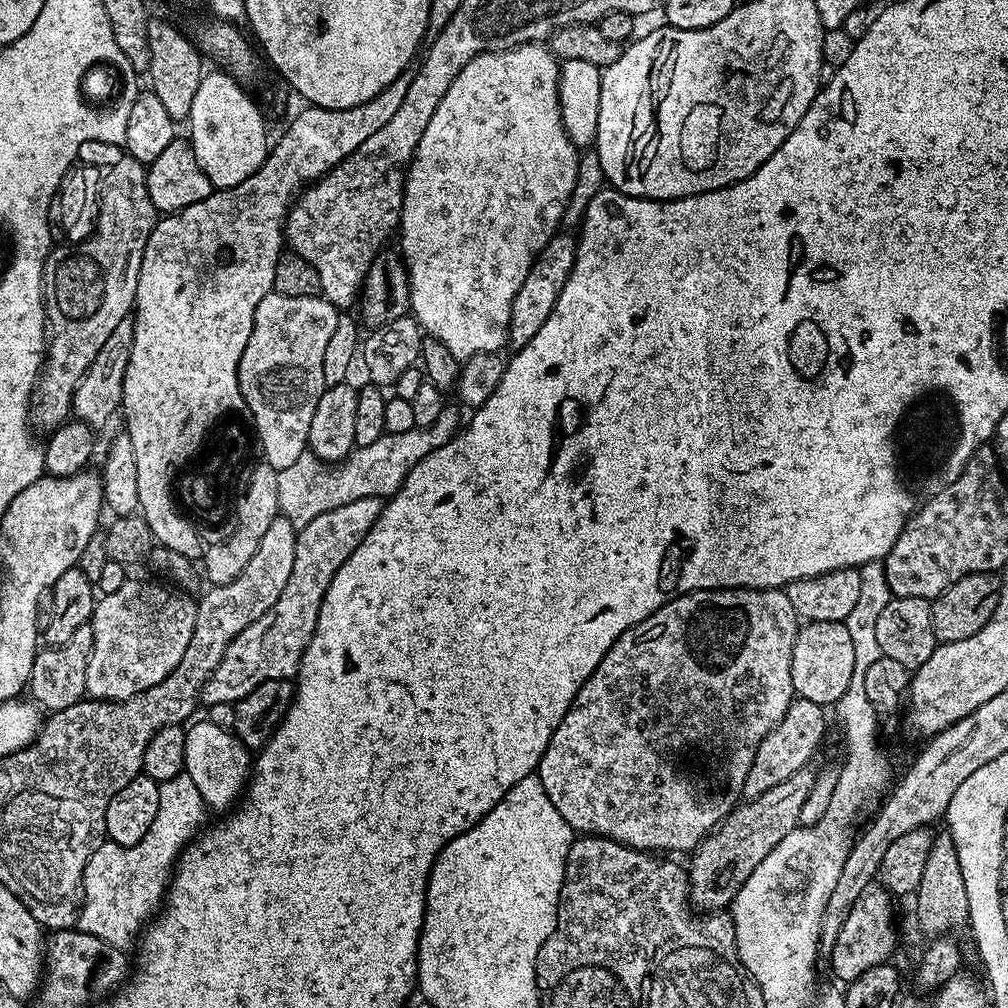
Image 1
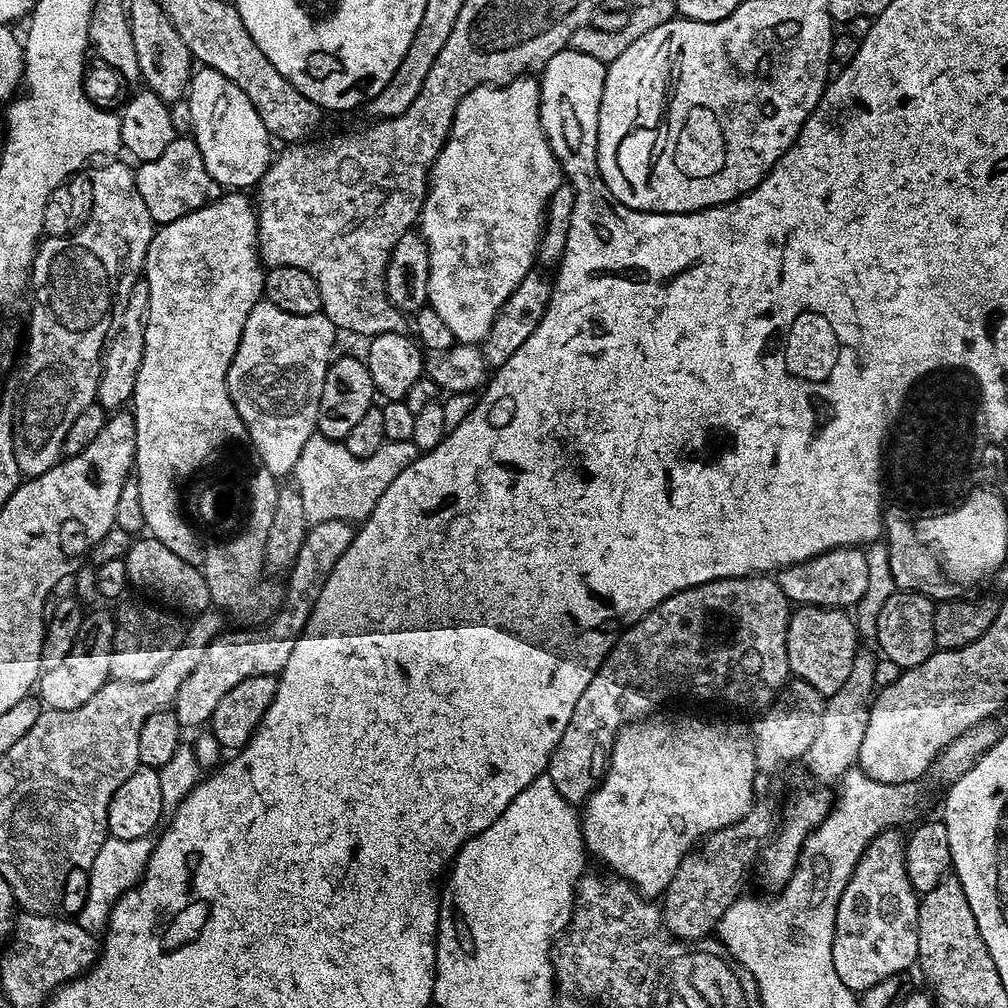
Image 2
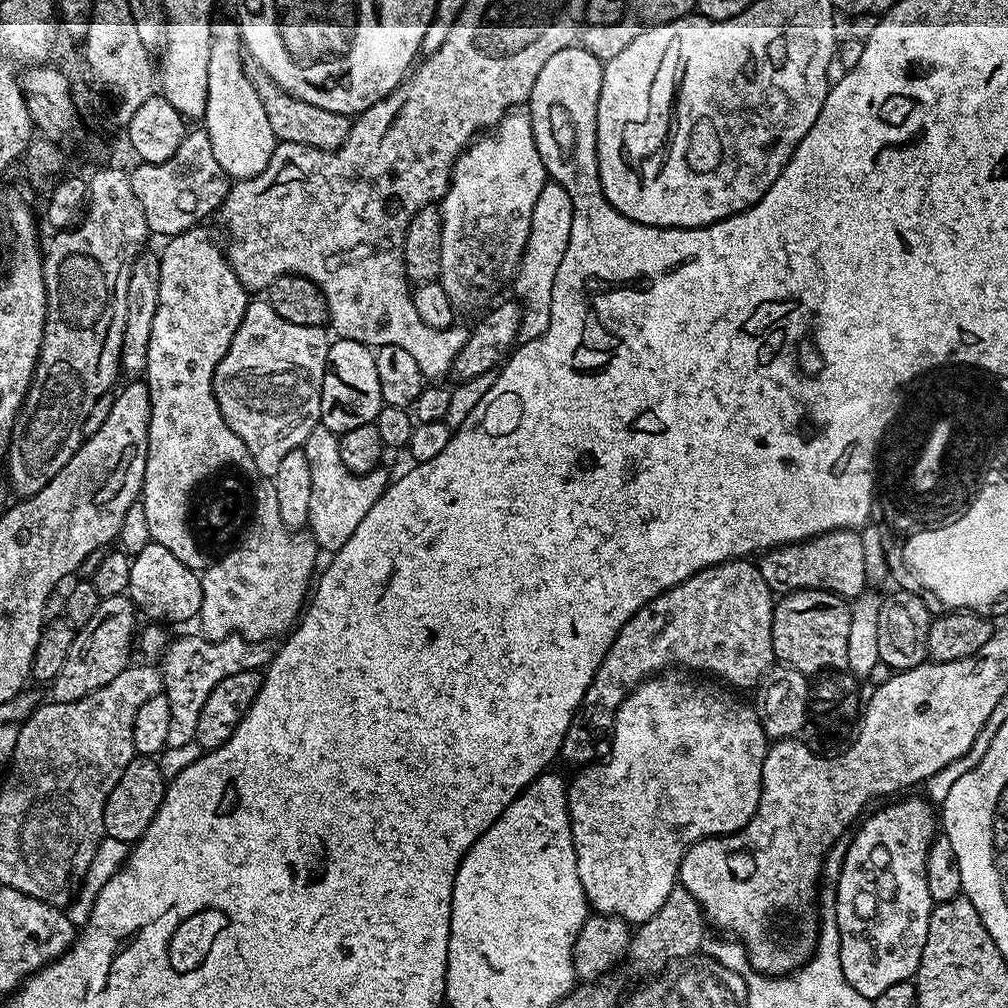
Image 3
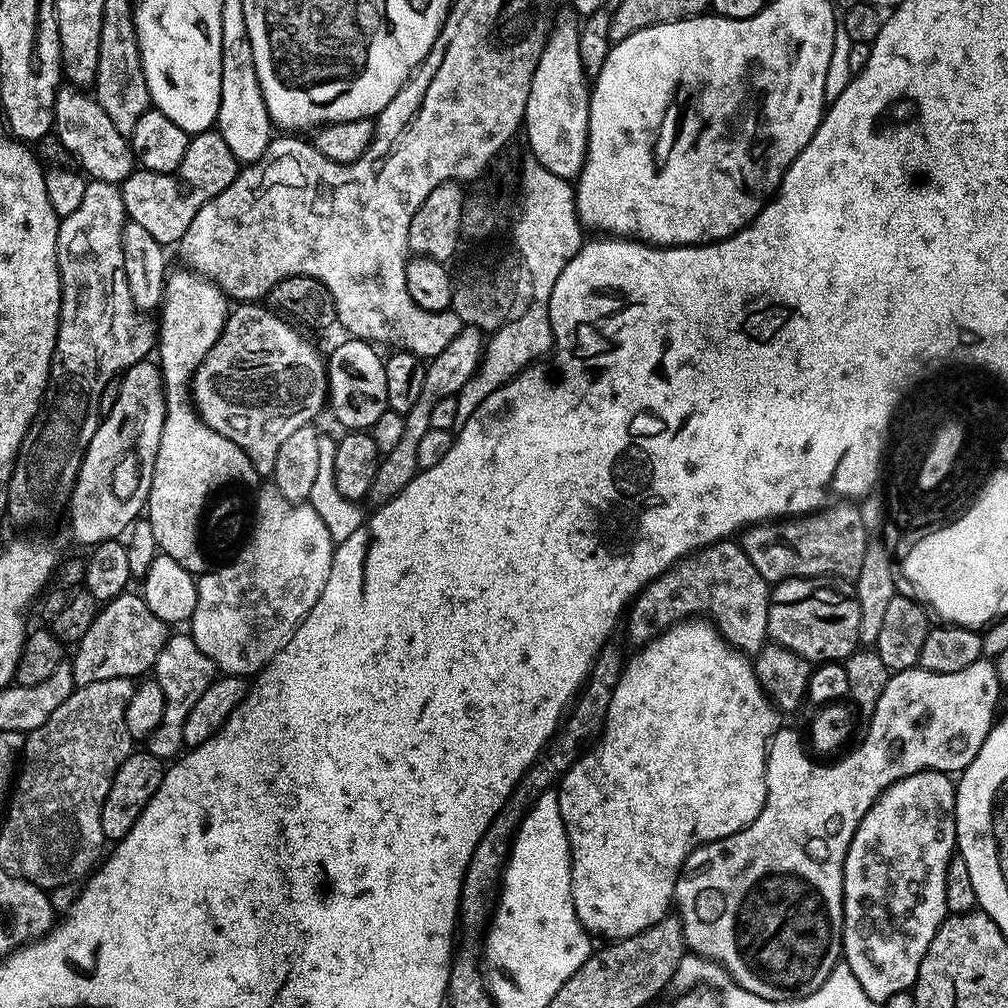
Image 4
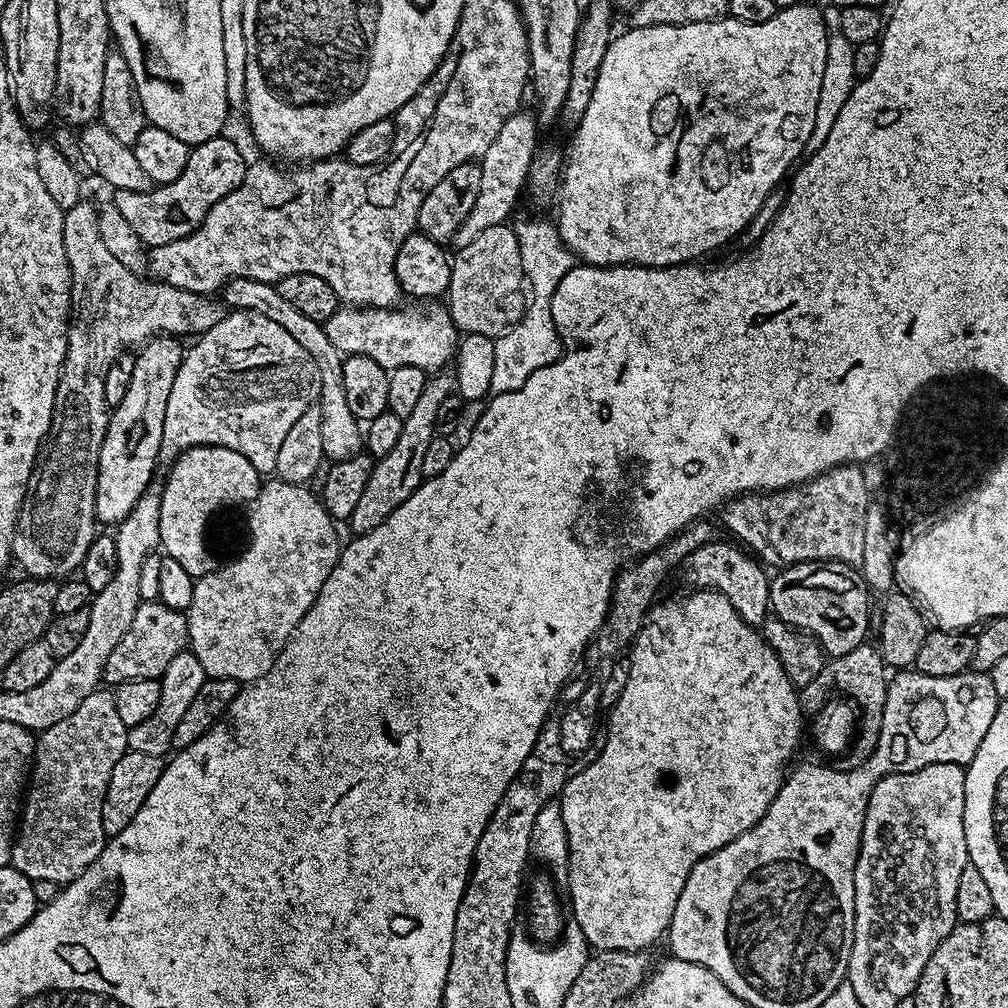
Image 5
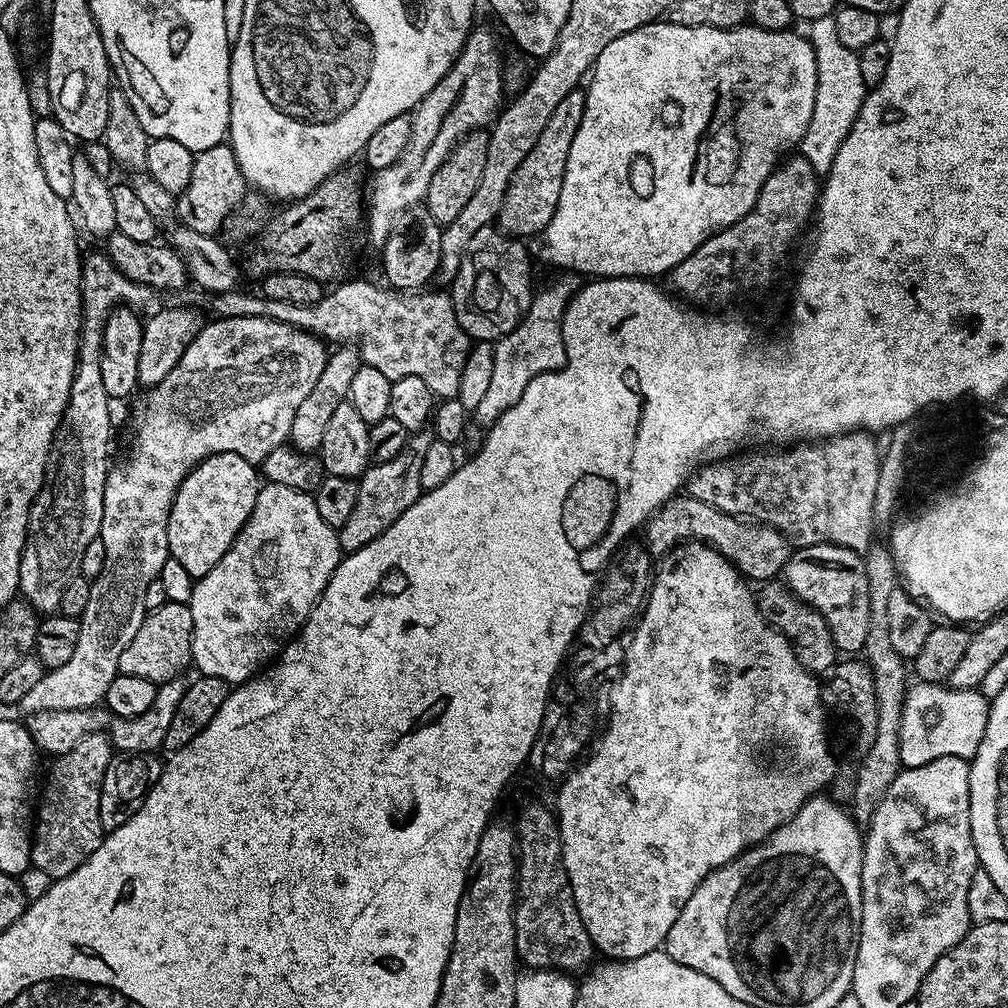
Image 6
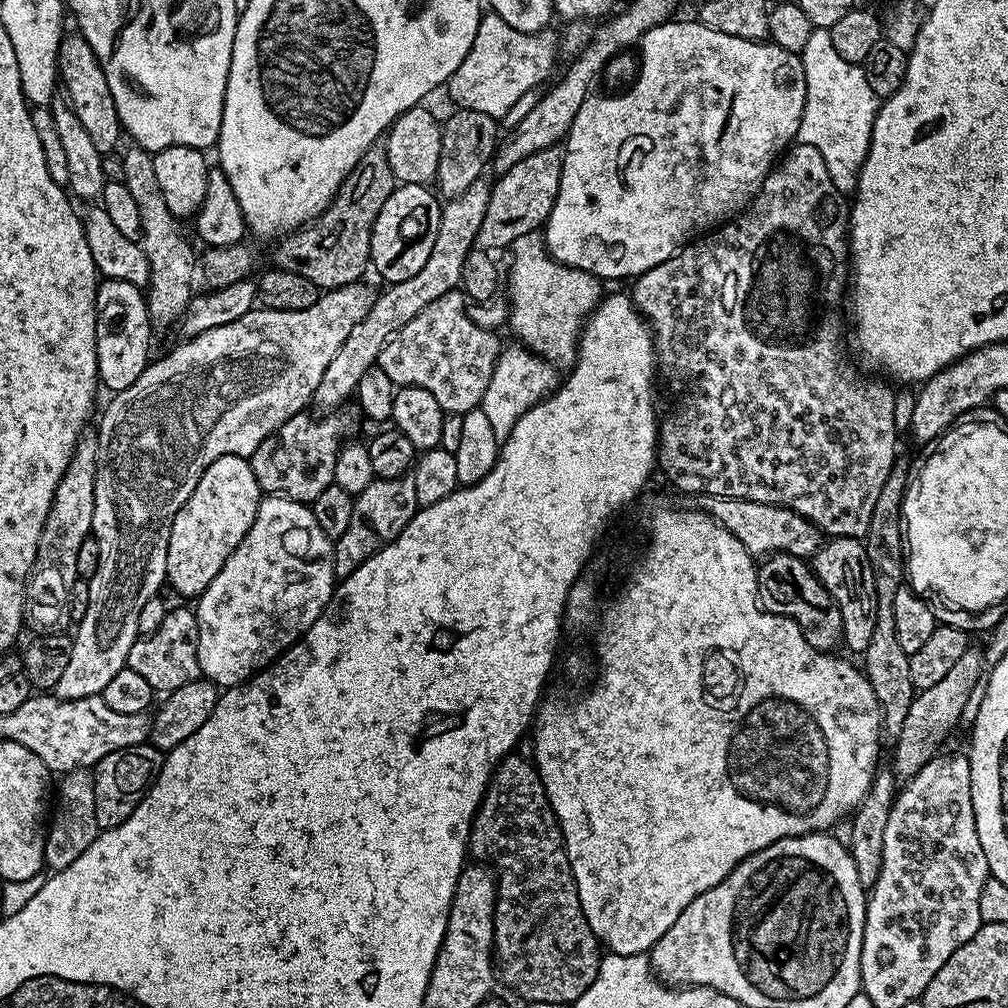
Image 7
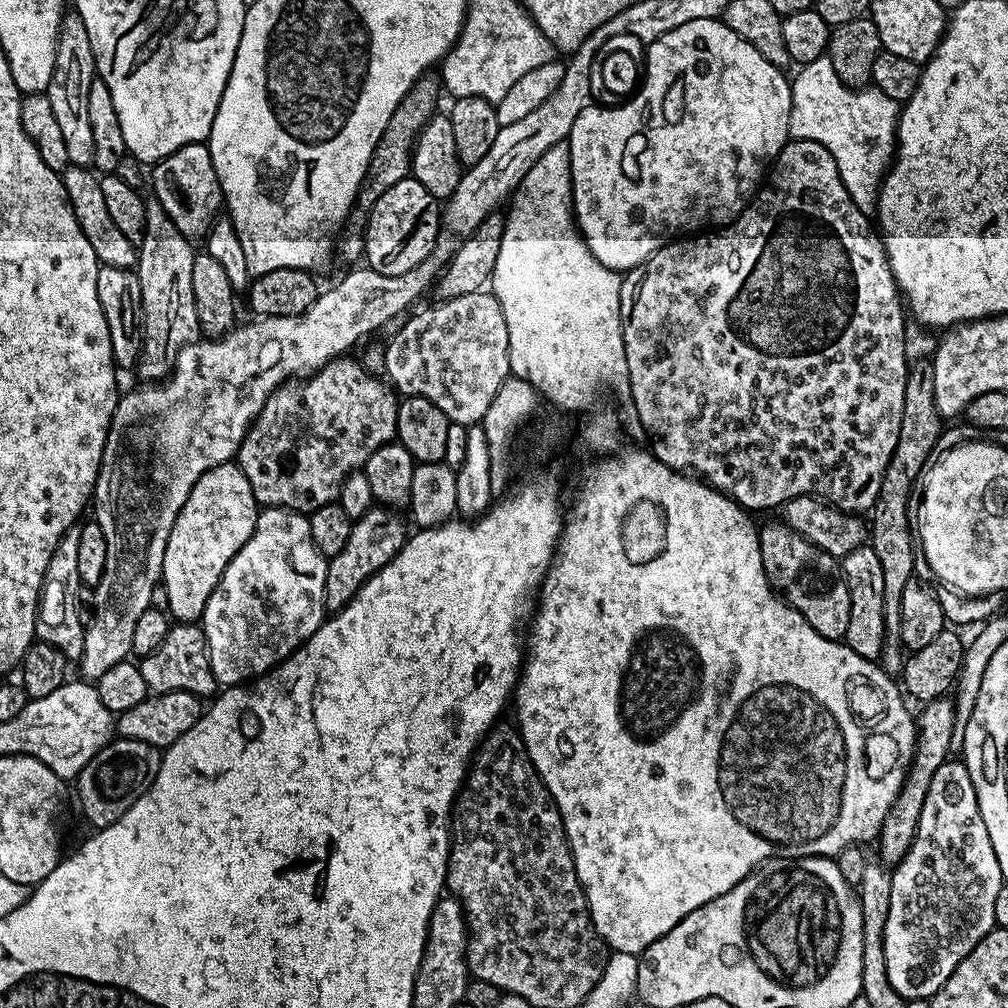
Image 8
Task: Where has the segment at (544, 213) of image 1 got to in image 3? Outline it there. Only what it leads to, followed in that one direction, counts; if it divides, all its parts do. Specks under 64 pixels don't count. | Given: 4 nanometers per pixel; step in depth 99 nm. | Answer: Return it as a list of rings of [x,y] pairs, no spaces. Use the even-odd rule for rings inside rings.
[[[513,110],[502,117],[495,128],[473,139],[456,159],[448,193],[438,204],[442,218],[442,266],[438,282],[461,313],[483,309],[489,303],[487,300],[515,277],[530,238],[534,202],[538,202],[538,194],[542,194],[547,180],[548,171],[542,166],[542,158],[538,158],[538,146],[534,142],[532,120],[524,110]]]

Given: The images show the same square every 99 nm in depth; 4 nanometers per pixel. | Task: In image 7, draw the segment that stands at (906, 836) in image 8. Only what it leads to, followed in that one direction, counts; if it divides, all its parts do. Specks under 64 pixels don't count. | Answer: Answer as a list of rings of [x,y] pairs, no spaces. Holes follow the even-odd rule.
[[[969,646],[966,654],[958,658],[958,662],[945,674],[936,685],[921,688],[912,697],[910,714],[906,714],[906,722],[902,726],[900,735],[895,737],[896,768],[894,772],[901,781],[907,782],[912,776],[926,766],[932,757],[941,751],[940,743],[952,732],[956,723],[964,720],[966,702],[970,702],[970,694],[978,683],[978,678],[986,675],[984,653],[979,647]]]

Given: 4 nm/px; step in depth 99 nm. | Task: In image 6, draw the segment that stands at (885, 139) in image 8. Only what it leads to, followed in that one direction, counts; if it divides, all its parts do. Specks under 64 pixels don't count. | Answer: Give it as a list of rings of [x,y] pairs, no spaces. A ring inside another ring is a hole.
[[[835,15],[813,20],[807,28],[806,35],[812,44],[814,62],[818,66],[818,82],[814,94],[814,114],[810,114],[810,126],[806,126],[806,134],[800,139],[798,152],[806,162],[810,162],[817,174],[827,174],[834,162],[834,154],[838,154],[838,146],[842,146],[850,126],[854,126],[858,110],[862,110],[866,87],[857,53],[838,42]]]

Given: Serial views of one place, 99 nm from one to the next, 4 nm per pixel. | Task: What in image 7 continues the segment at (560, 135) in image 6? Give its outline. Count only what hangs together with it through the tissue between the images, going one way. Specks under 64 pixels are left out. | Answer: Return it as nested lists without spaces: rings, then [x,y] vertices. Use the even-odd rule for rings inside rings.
[[[559,147],[543,148],[514,166],[499,173],[496,184],[491,185],[490,202],[486,204],[486,214],[482,226],[478,226],[475,247],[469,253],[462,270],[462,281],[467,299],[488,296],[493,290],[493,269],[485,260],[484,249],[511,249],[512,243],[526,234],[537,231],[547,224],[548,215],[560,193],[560,167],[564,164],[564,153]]]

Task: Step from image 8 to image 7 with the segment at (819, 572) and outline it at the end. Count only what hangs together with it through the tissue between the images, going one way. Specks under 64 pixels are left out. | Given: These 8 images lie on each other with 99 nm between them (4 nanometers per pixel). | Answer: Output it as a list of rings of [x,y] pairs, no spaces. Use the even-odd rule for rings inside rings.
[[[774,552],[759,565],[756,580],[760,583],[760,604],[768,612],[790,618],[804,632],[806,642],[819,652],[835,653],[843,645],[842,610],[822,586],[805,557]]]

